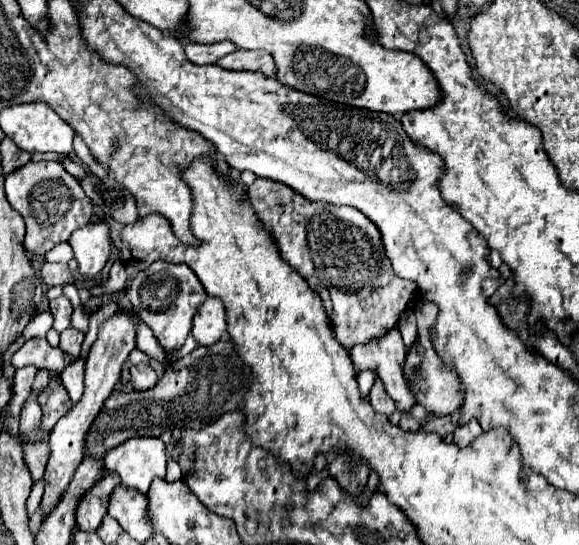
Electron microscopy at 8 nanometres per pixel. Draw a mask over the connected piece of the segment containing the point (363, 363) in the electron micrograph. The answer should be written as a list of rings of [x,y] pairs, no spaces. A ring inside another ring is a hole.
[[[393,328],[393,332],[385,334],[383,338],[371,340],[369,344],[353,346],[349,354],[351,354],[353,364],[359,370],[373,368],[379,374],[379,378],[385,384],[387,394],[395,400],[397,410],[409,412],[417,404],[403,376],[405,350],[403,350],[401,334],[397,328]]]

